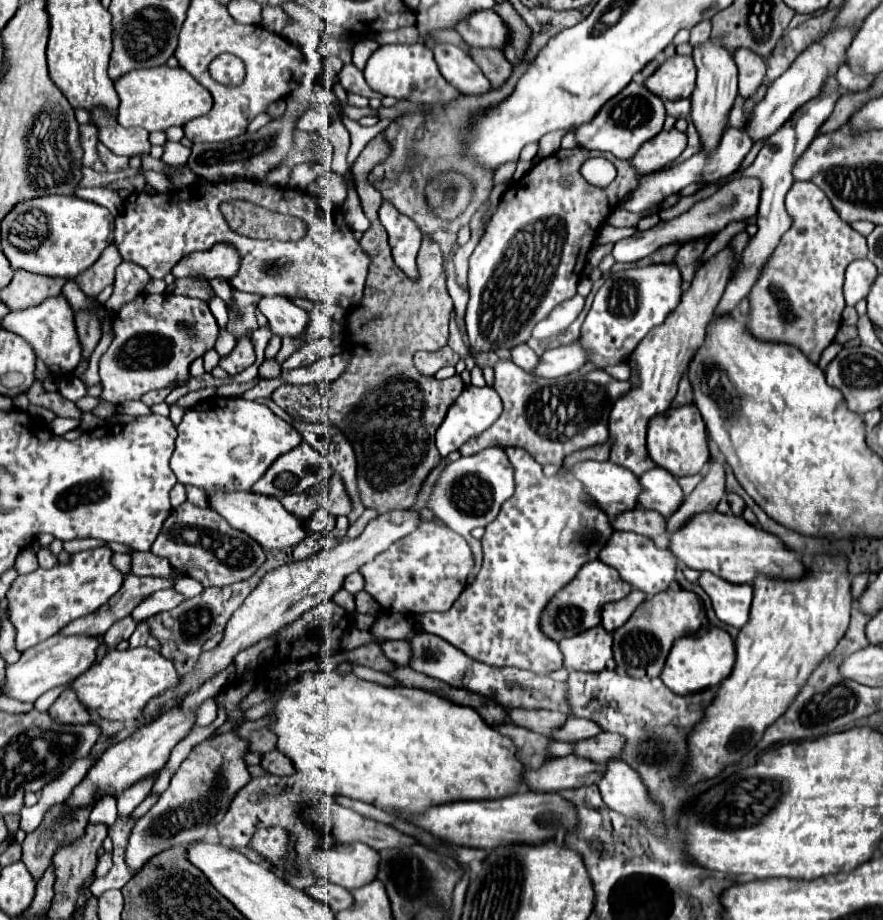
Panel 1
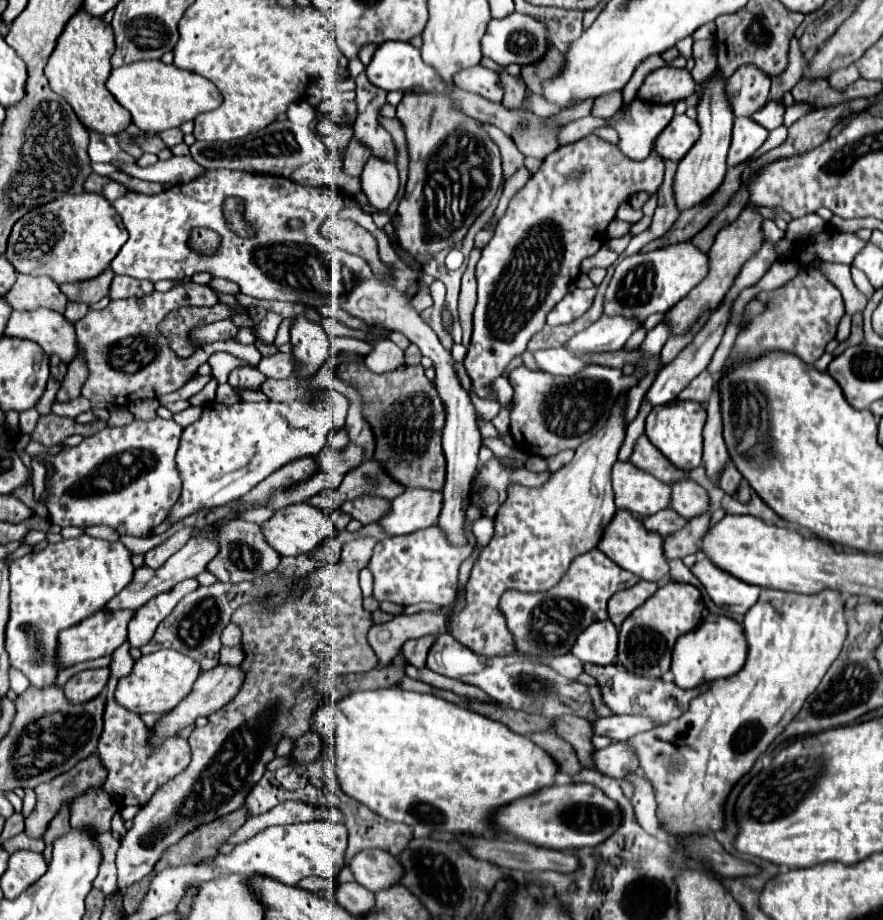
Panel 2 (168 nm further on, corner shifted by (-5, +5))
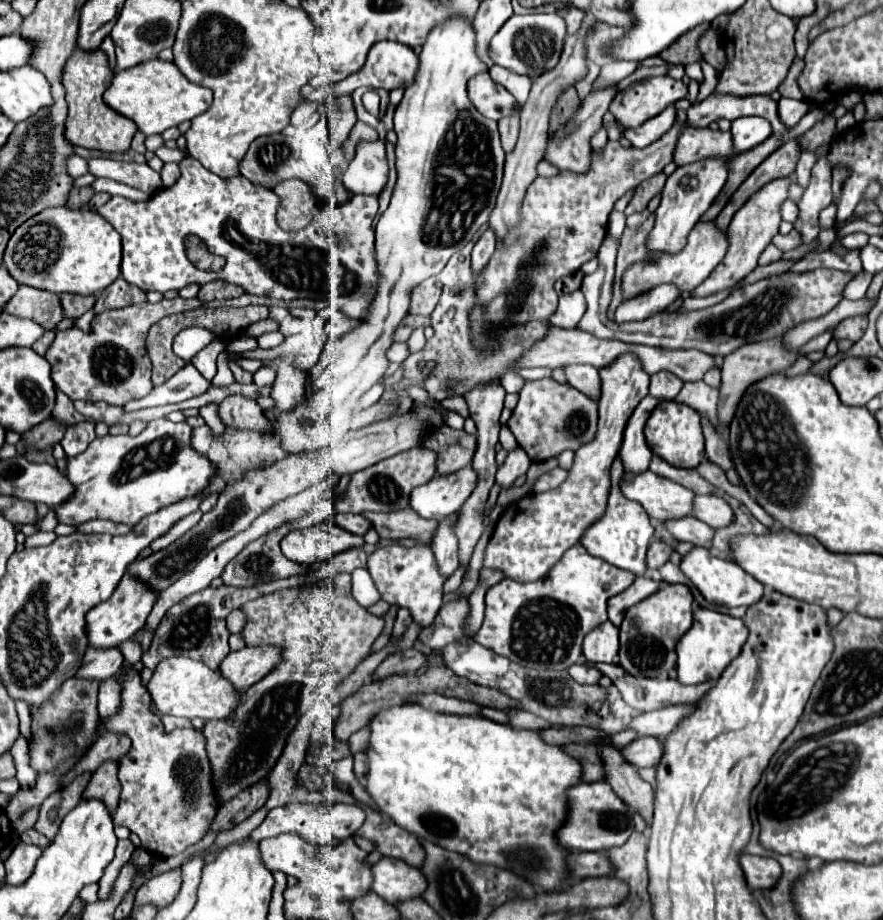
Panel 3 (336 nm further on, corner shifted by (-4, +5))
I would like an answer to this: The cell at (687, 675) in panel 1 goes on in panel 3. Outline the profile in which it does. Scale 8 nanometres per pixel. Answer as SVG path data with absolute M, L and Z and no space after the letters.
M696 608L692 628L680 638L676 646L678 682L688 686L688 684L702 684L706 680L718 680L722 670L730 664L730 660L740 654L746 638L748 628L740 618L730 618L726 614L708 608Z

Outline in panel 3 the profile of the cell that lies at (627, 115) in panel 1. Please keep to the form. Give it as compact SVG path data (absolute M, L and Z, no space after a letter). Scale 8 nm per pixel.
M668 106L664 112L660 112L658 116L650 118L650 120L646 120L638 128L626 130L624 136L630 140L630 144L634 148L646 148L654 140L658 140L664 132L668 132L672 128L674 120L676 120L676 110L674 110L674 106Z

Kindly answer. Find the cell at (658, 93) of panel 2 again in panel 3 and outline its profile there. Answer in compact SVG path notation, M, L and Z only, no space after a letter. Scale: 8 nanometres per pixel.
M654 76L632 82L626 90L618 92L610 104L610 112L624 128L636 128L644 120L660 114L676 100L688 96L688 86L670 76Z

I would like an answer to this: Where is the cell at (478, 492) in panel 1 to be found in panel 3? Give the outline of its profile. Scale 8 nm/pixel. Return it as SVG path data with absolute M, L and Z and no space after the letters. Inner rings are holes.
M554 468L554 470L542 474L542 476L534 482L532 492L546 492L546 490L552 490L552 488L560 486L560 484L566 480L566 474L568 474L568 472L562 470L562 468ZM558 478L560 478L560 482L558 482Z

